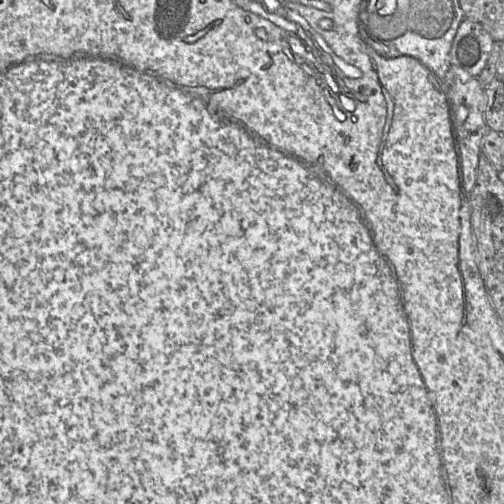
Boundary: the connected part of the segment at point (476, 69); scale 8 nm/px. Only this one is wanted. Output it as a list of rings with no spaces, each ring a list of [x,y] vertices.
[[[464,19],[453,39],[451,67],[478,78],[493,50],[494,40],[477,22]]]

